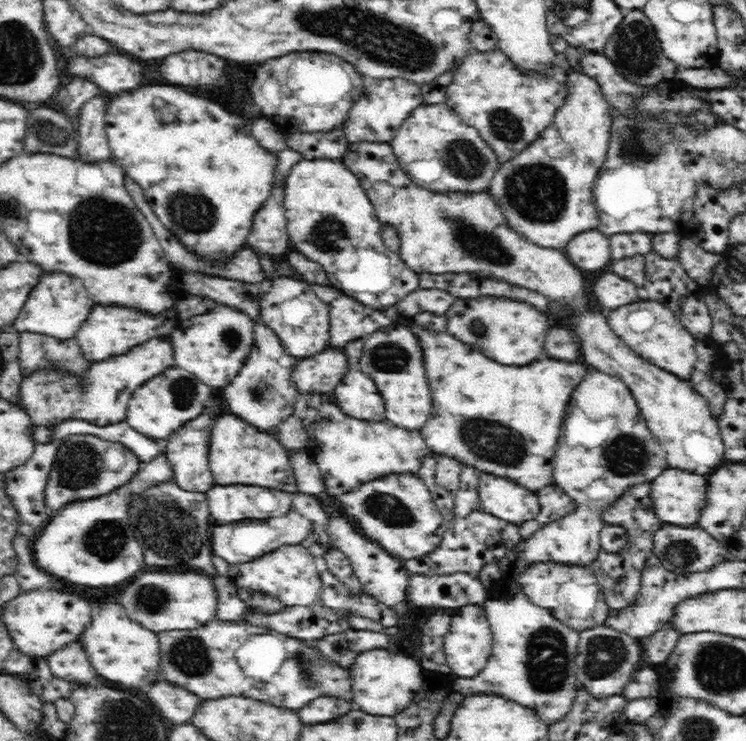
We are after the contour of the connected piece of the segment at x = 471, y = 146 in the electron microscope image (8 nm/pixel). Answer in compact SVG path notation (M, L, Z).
M426 104L414 110L414 116L404 122L398 129L394 140L390 142L394 148L395 158L400 168L410 177L416 186L422 187L432 193L450 194L478 194L486 193L499 166L499 158L493 148L481 137L481 132L462 122L447 104Z

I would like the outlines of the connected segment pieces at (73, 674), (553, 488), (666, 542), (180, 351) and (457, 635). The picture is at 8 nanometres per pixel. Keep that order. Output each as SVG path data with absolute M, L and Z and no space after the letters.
M70 644L70 648L64 648L62 652L58 652L58 656L50 656L48 664L50 664L54 676L58 676L62 680L68 680L68 682L78 680L84 684L96 682L96 686L98 686L100 676L96 674L94 666L90 664L88 654L82 644Z
M549 484L535 492L540 504L540 512L535 519L540 526L559 520L566 512L570 512L572 508L570 497L566 495L558 484Z
M663 523L662 528L654 532L653 556L660 559L662 566L670 573L689 575L706 572L721 562L728 561L728 550L720 540L714 538L705 528L700 526L682 526Z
M226 306L214 307L206 316L192 316L186 326L172 330L168 339L172 344L174 367L196 374L204 384L221 390L234 376L250 355L254 338L252 319L242 312Z
M468 605L451 613L451 629L444 636L444 650L454 677L474 678L478 676L492 654L493 632L491 631L485 608L482 605Z

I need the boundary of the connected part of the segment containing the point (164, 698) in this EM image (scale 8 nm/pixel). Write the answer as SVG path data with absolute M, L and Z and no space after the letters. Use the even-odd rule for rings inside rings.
M158 682L150 690L150 700L164 712L168 720L174 724L190 724L196 708L200 706L200 698L194 696L192 692L174 686L170 682Z

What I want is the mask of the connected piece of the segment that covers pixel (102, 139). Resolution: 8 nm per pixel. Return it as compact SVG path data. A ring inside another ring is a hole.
M100 93L86 100L76 114L82 160L95 162L112 157L105 131L105 114L112 95Z

